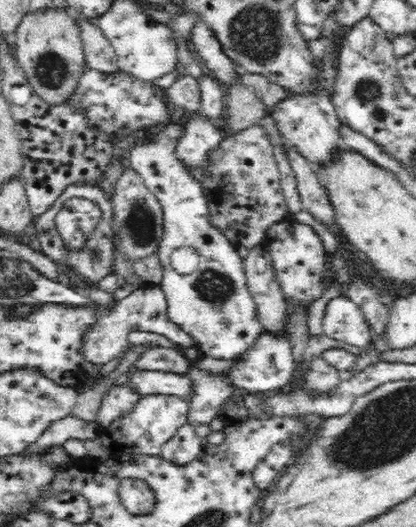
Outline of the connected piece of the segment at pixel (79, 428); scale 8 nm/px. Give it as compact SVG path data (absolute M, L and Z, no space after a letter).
M66 416L62 420L55 420L39 437L38 441L30 444L21 454L36 454L45 452L52 446L61 446L70 439L81 441L96 438L98 424L96 422L82 422L73 416Z

